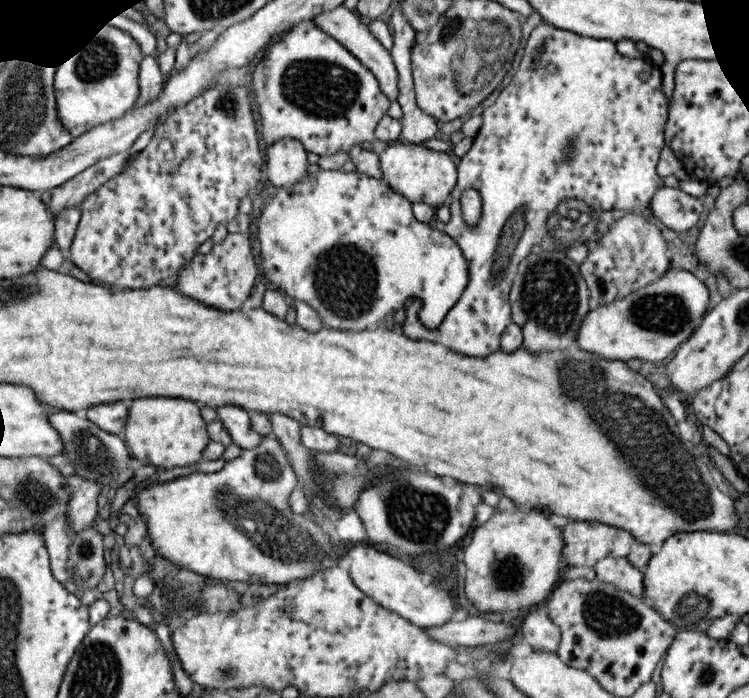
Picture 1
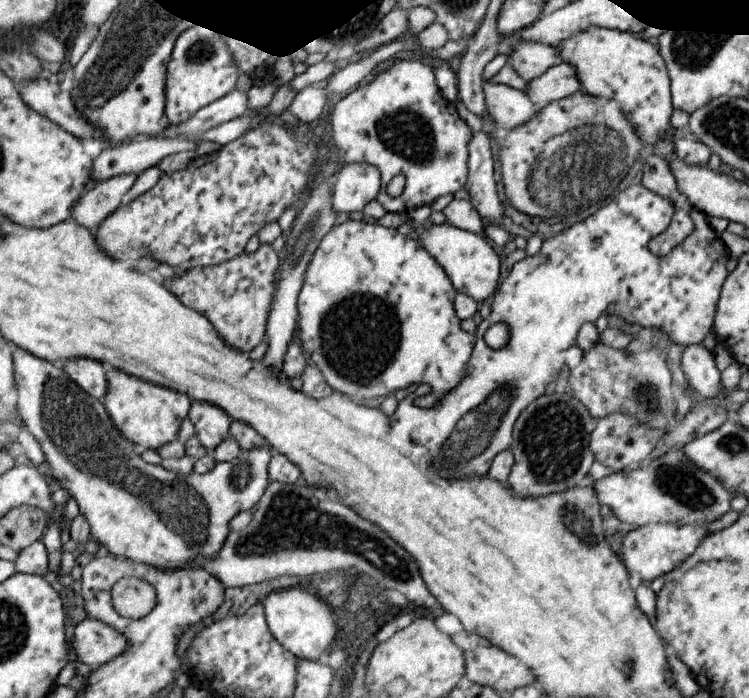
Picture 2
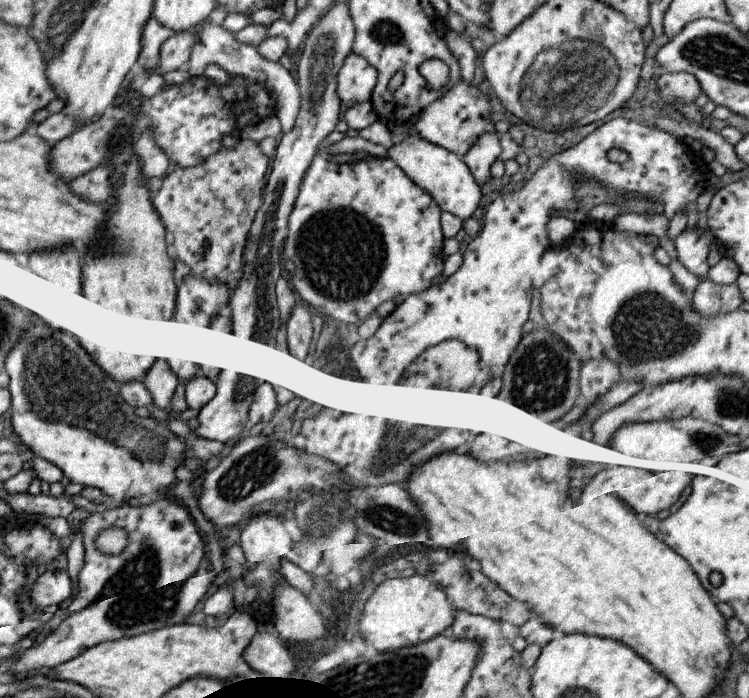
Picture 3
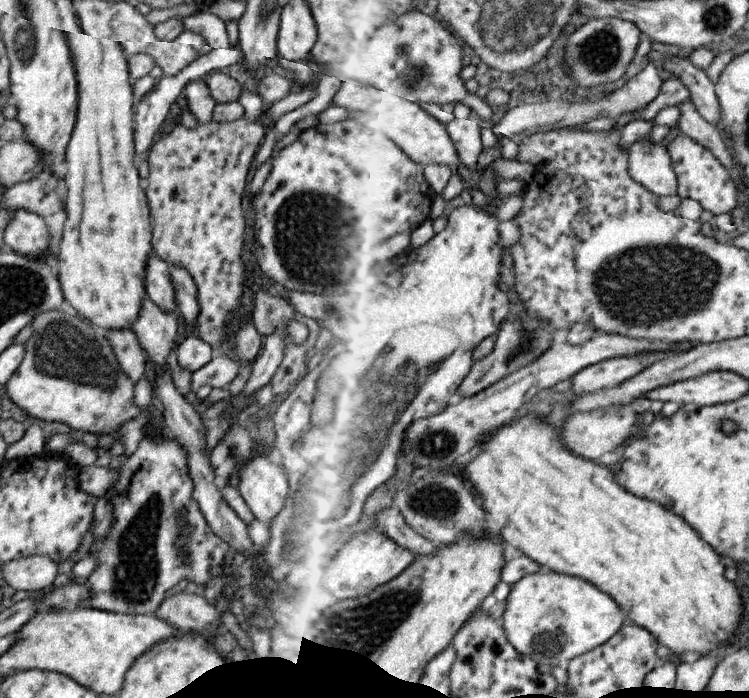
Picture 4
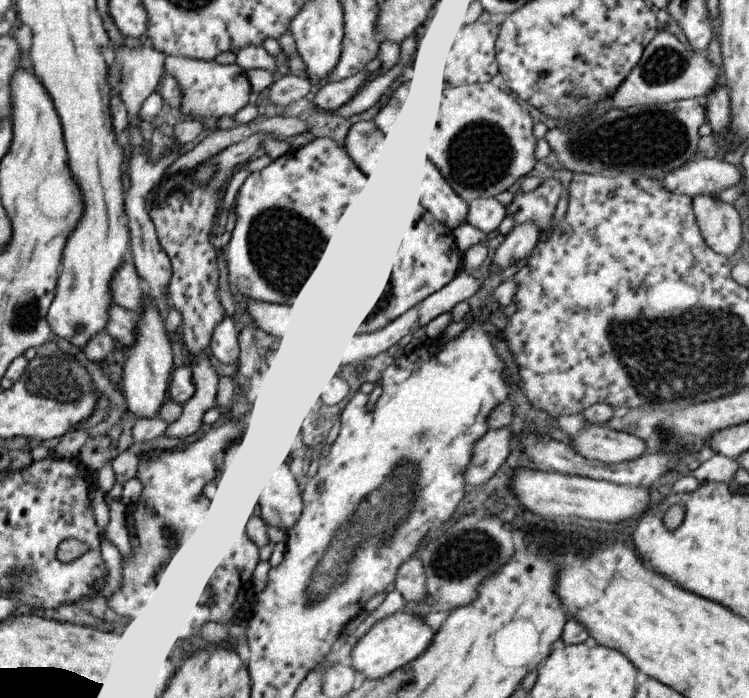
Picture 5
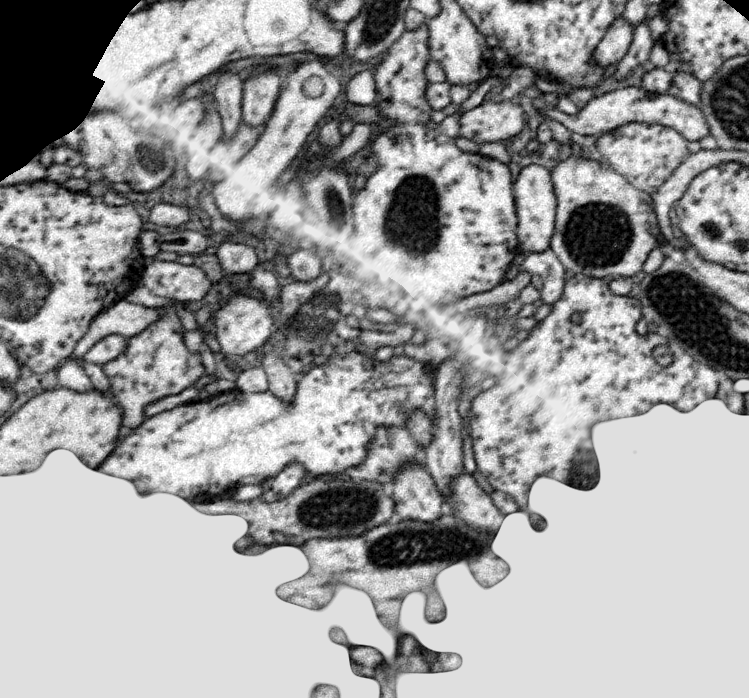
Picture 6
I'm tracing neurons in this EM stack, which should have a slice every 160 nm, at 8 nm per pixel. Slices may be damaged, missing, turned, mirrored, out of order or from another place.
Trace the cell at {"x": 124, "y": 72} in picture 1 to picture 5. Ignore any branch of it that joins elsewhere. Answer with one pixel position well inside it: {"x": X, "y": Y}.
{"x": 125, "y": 9}

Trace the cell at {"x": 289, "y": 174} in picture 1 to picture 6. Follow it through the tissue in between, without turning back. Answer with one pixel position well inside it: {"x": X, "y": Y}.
{"x": 615, "y": 42}

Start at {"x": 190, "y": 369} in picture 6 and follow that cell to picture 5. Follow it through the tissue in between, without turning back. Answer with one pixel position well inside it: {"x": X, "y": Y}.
{"x": 172, "y": 528}

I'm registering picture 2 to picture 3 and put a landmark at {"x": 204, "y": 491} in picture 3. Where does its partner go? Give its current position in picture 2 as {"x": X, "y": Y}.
{"x": 222, "y": 550}

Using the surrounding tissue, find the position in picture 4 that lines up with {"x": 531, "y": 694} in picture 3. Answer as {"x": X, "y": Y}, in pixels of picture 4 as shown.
{"x": 517, "y": 628}

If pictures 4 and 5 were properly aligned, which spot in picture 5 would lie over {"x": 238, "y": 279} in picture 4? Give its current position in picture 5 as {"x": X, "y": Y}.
{"x": 223, "y": 300}

